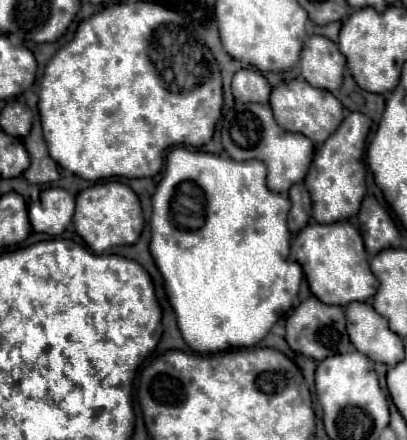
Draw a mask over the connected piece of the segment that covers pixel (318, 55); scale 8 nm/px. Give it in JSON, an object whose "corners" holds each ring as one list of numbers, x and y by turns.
{"corners":[[310,36,302,48,300,72,316,88,336,92,342,84,346,58,338,46,324,36]]}

